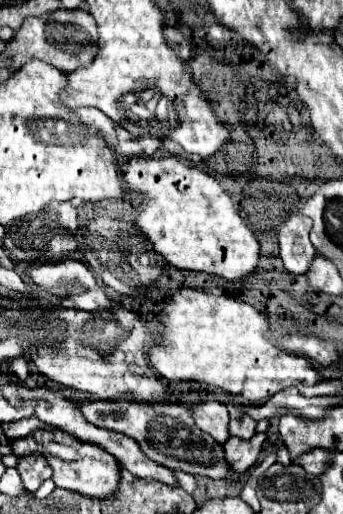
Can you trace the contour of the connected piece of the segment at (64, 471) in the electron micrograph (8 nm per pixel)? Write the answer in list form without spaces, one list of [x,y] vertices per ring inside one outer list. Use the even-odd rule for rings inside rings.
[[[87,442],[85,446],[85,456],[79,456],[79,460],[83,462],[83,466],[67,466],[65,460],[61,456],[55,454],[55,450],[51,450],[53,454],[45,454],[45,458],[49,460],[51,468],[53,468],[53,482],[57,488],[65,488],[71,492],[79,492],[83,496],[91,496],[91,498],[109,498],[119,490],[121,484],[121,466],[115,460],[113,454],[109,454],[105,448]]]

